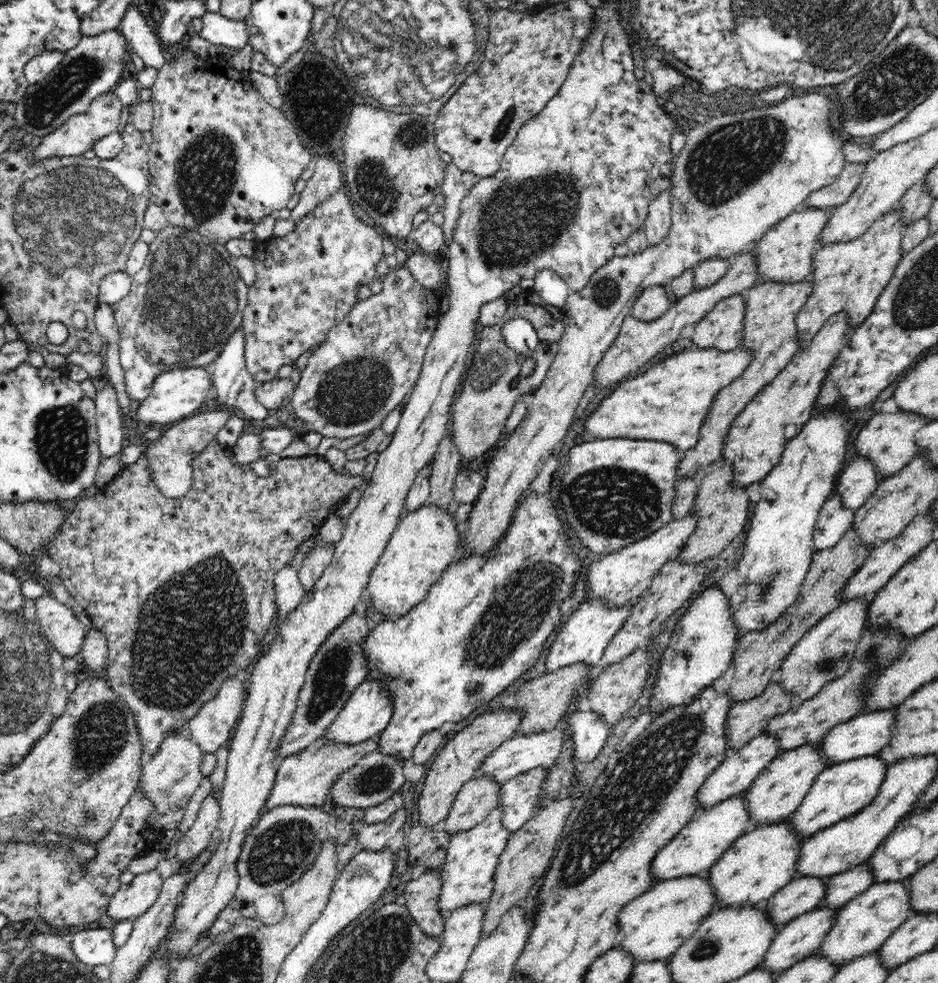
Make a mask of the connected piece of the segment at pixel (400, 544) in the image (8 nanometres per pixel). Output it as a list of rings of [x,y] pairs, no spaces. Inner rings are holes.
[[[422,505],[404,515],[368,579],[367,588],[376,611],[396,620],[425,599],[430,587],[454,562],[459,542],[457,525],[448,508],[436,505]]]

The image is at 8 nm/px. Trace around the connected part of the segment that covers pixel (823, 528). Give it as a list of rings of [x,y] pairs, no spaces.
[[[834,493],[818,513],[813,532],[816,550],[832,548],[842,540],[856,520],[856,511],[844,507],[842,496]]]

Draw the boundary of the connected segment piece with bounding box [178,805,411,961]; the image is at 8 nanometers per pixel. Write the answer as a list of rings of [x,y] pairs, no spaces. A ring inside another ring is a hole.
[[[284,805],[264,813],[256,820],[242,842],[236,862],[239,882],[234,898],[216,916],[212,926],[196,938],[190,950],[184,952],[184,955],[178,955],[178,959],[198,961],[200,953],[206,950],[218,935],[230,931],[240,917],[259,919],[267,925],[278,924],[280,914],[283,912],[282,891],[290,884],[294,884],[303,872],[312,866],[314,858],[318,856],[322,840],[333,840],[339,846],[346,844],[350,834],[357,832],[359,842],[364,849],[380,850],[399,830],[403,829],[410,811],[411,807],[407,805],[398,809],[384,822],[376,824],[348,823],[342,821],[336,813],[328,815],[316,807]]]

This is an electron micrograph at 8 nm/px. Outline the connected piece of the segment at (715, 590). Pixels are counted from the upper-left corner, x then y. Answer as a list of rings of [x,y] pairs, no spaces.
[[[719,587],[707,588],[691,603],[674,630],[668,648],[660,659],[660,674],[650,700],[652,712],[664,712],[700,696],[702,688],[720,679],[733,660],[732,644],[738,627],[732,622],[729,600]]]

